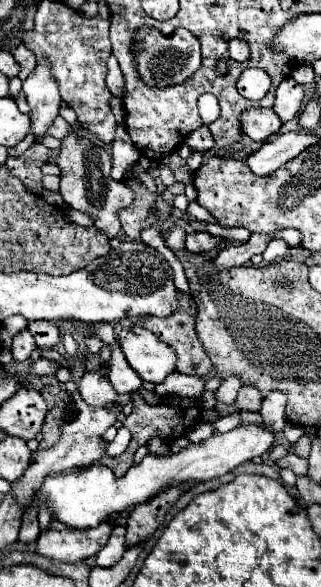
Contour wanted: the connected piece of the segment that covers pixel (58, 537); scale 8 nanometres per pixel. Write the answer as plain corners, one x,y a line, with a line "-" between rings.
52,520
46,532
40,532
36,540
36,552
44,558
58,560
58,562
80,562
92,558
102,544
108,542
112,532
112,520
102,522
98,528
92,530
78,530

